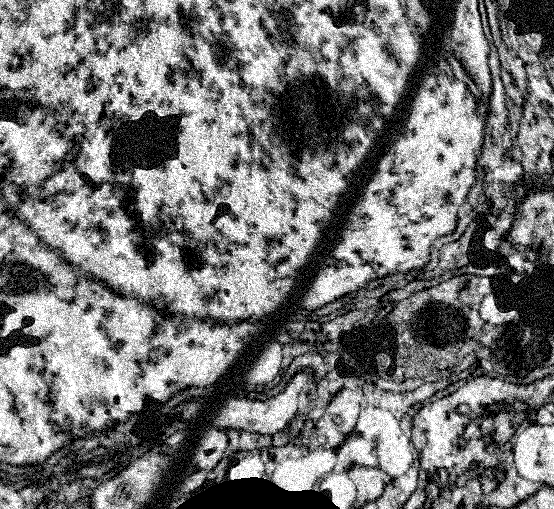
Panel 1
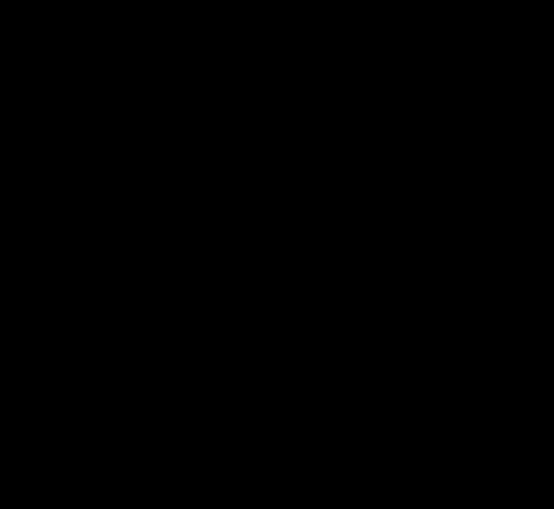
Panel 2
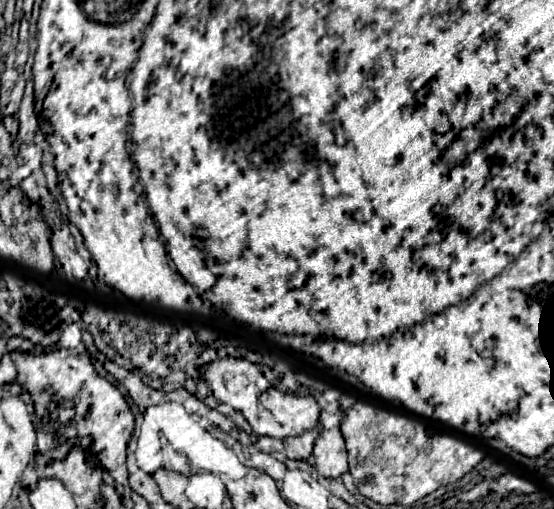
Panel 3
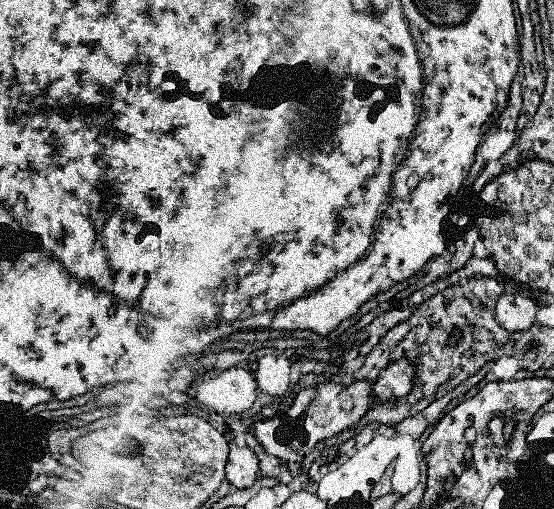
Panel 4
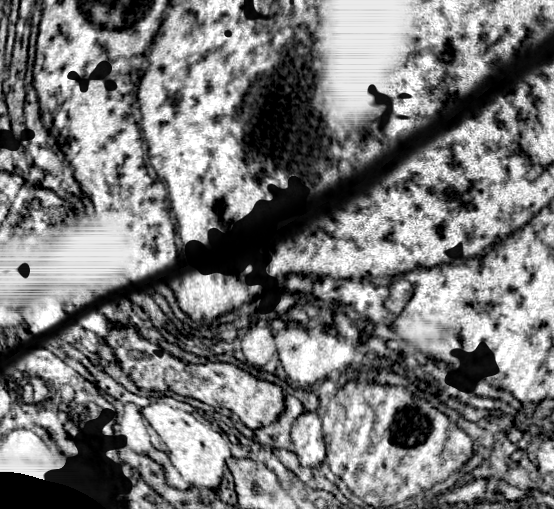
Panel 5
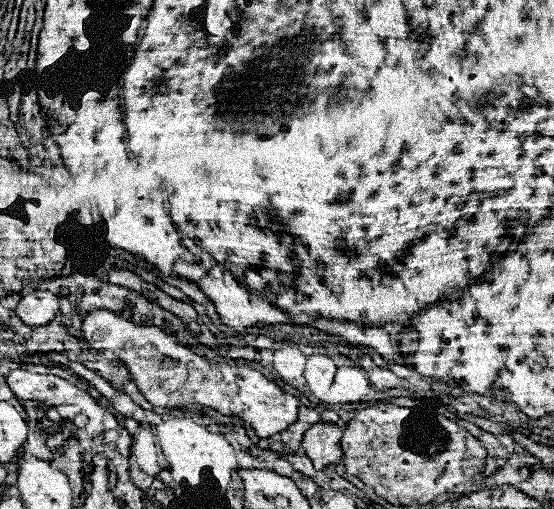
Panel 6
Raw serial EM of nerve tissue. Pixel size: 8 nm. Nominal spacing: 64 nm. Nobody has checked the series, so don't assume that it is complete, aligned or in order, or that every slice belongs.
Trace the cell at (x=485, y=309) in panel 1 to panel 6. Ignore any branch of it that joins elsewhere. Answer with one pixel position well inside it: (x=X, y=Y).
(x=37, y=308)

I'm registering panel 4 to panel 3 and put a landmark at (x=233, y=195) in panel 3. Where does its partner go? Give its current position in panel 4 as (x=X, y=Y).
(x=312, y=185)

